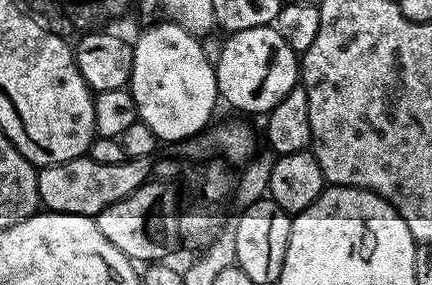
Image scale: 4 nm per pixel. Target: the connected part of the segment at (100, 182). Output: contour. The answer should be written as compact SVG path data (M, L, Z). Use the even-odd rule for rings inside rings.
M86 155L71 159L67 163L47 165L37 169L37 200L51 213L70 213L96 218L97 214L102 213L107 207L127 199L127 195L135 192L140 185L146 184L153 172L153 163L153 157L131 157L119 163L95 163L95 159Z

